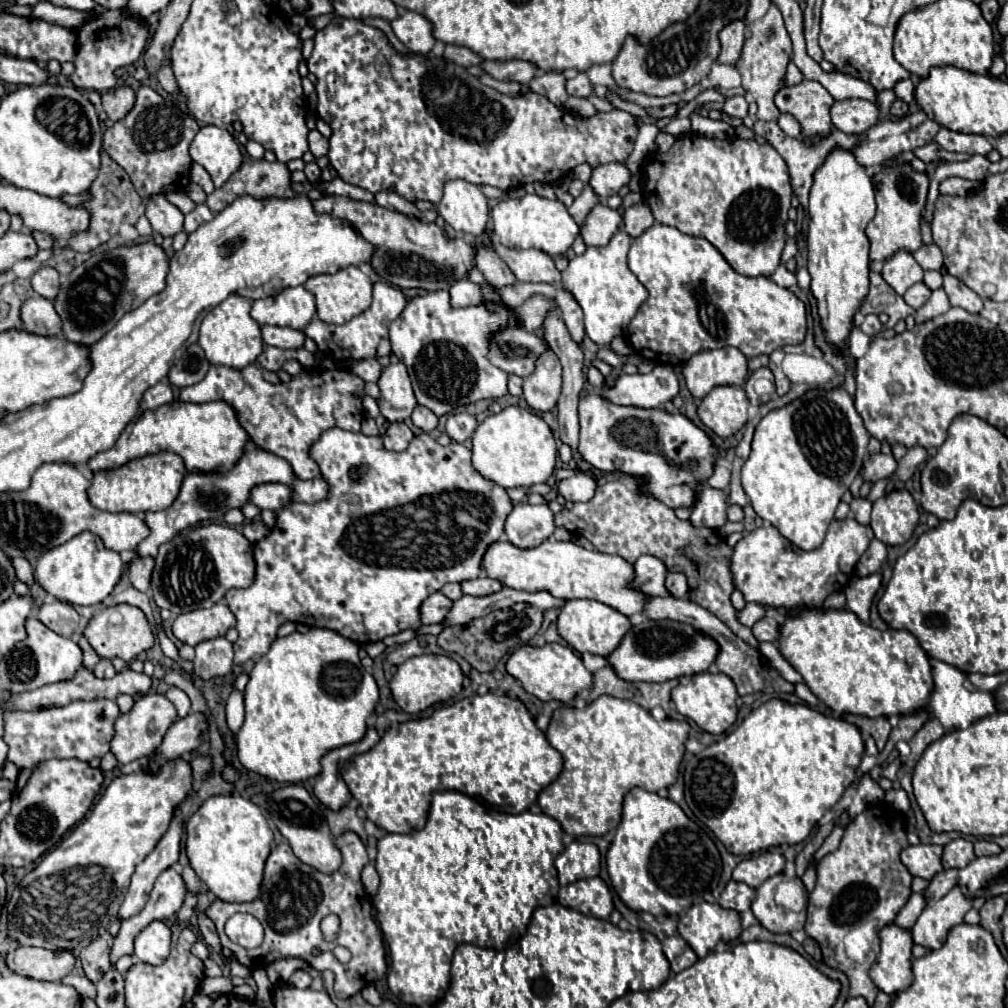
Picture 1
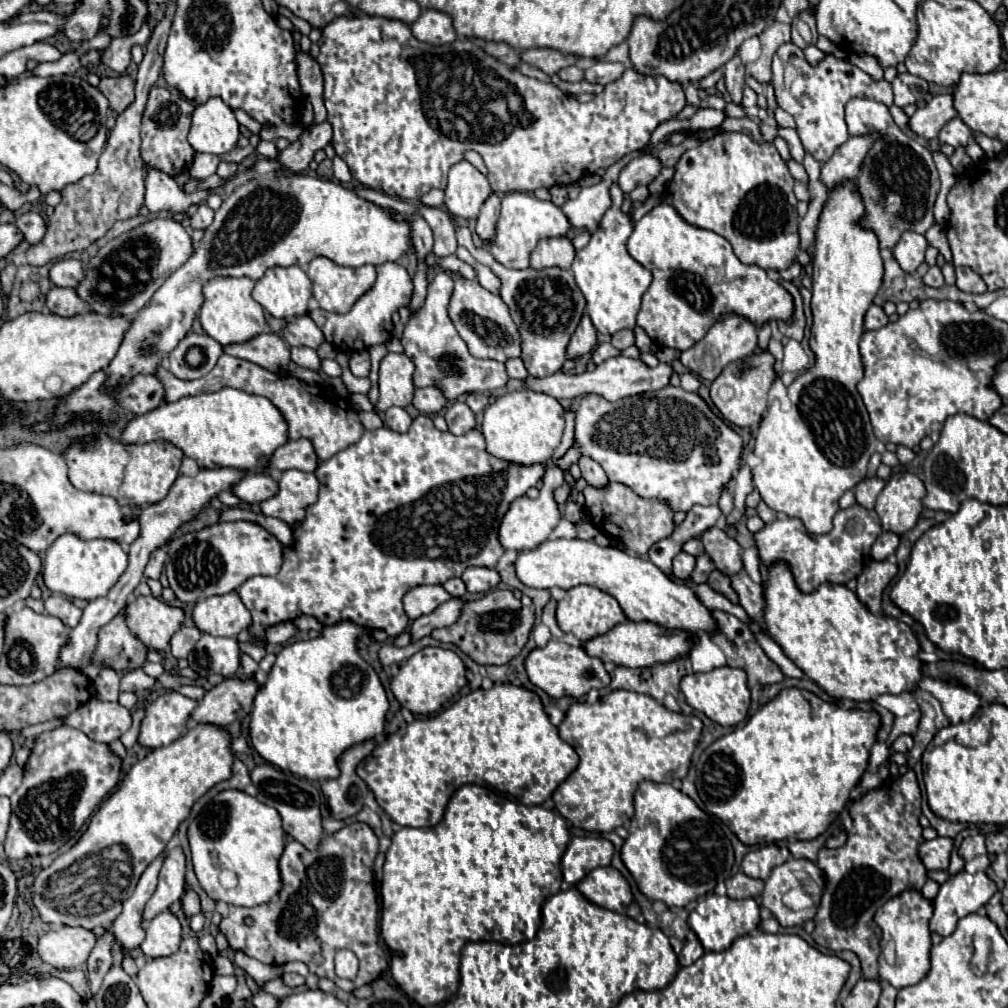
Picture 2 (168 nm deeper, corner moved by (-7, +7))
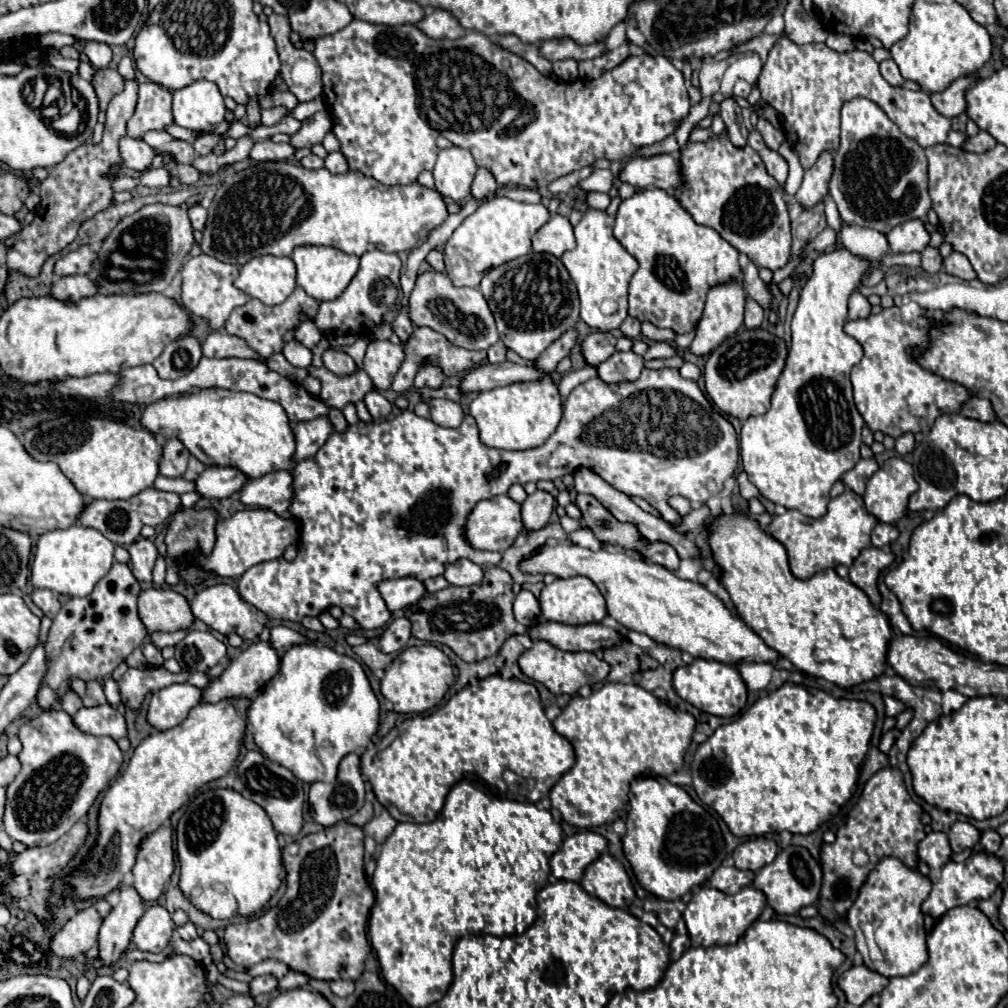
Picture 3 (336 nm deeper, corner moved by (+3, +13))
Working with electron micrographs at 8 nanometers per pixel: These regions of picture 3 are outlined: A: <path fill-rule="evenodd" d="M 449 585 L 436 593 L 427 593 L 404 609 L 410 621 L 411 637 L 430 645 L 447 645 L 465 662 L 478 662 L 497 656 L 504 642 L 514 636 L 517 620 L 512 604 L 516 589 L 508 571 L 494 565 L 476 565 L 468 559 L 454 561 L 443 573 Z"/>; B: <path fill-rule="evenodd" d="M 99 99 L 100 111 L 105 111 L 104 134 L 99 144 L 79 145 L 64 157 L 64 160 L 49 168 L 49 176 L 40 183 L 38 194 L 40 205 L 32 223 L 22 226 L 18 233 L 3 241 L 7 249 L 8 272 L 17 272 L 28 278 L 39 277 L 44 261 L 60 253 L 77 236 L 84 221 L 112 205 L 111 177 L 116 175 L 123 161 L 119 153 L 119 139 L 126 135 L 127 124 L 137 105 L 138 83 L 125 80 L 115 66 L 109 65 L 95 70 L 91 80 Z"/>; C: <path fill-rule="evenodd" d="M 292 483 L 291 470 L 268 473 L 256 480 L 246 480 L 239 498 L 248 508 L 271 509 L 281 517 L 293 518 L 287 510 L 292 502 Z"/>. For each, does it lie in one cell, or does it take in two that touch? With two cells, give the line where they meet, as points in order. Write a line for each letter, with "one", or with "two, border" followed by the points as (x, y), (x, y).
A: two, border (483, 566), (483, 574), (478, 583), (469, 585), (449, 584)
B: two, border (125, 80), (123, 89), (107, 104), (105, 112)
C: one

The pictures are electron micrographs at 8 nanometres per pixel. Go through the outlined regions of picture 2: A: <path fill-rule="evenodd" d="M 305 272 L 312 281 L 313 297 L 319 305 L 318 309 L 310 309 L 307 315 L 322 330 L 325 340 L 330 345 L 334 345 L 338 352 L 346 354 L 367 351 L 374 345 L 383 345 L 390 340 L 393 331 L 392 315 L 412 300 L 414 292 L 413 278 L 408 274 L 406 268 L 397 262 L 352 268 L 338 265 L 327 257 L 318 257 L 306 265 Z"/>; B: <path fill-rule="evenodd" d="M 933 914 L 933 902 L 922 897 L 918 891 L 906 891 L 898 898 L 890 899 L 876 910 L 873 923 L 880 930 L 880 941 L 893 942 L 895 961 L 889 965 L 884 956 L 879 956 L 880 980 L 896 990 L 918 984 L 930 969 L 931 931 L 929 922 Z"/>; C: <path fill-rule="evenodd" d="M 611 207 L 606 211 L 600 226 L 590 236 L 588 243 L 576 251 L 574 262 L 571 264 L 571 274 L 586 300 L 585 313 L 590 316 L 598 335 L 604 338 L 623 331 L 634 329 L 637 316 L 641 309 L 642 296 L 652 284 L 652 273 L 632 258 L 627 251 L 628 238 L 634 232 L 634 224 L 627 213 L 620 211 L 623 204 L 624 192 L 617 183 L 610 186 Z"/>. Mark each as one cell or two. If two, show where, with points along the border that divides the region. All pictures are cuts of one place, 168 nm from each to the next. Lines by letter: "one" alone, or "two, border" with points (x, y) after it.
A: two, border (375, 266), (375, 282), (347, 311), (342, 313), (331, 312), (319, 307)
B: one
C: one

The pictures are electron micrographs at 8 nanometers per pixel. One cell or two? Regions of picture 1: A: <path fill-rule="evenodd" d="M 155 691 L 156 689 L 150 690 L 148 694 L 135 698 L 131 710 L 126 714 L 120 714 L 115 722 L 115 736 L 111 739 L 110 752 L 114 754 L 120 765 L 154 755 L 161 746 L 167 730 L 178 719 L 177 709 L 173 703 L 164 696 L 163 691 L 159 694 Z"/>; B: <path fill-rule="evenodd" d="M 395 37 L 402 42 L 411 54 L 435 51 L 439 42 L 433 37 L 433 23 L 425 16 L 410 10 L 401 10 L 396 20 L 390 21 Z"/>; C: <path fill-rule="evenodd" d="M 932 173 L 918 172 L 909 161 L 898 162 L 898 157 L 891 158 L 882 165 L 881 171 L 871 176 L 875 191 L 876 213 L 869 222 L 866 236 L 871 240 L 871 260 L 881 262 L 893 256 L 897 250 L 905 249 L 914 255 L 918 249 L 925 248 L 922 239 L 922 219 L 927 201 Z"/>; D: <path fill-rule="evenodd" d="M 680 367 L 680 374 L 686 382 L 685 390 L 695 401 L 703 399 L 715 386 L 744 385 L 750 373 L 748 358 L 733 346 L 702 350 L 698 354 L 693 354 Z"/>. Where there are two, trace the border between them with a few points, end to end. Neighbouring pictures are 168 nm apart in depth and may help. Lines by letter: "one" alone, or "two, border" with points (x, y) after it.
A: one
B: one
C: one
D: one

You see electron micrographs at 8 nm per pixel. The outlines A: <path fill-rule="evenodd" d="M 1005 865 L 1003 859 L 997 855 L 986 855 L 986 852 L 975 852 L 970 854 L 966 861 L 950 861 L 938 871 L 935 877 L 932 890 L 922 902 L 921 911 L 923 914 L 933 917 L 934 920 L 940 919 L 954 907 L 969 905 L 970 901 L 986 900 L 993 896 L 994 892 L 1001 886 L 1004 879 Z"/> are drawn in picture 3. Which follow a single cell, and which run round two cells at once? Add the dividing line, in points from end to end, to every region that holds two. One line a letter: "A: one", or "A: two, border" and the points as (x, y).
A: one

